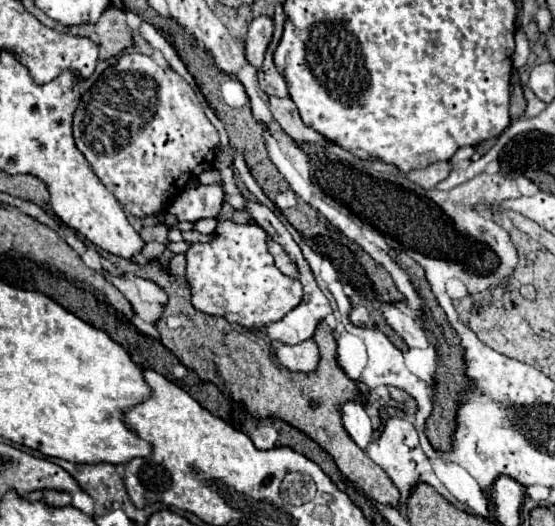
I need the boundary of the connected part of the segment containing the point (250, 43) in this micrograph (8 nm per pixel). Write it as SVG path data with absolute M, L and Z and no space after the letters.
M259 16L249 24L247 30L247 60L255 66L261 68L267 46L273 38L273 20L269 16Z

